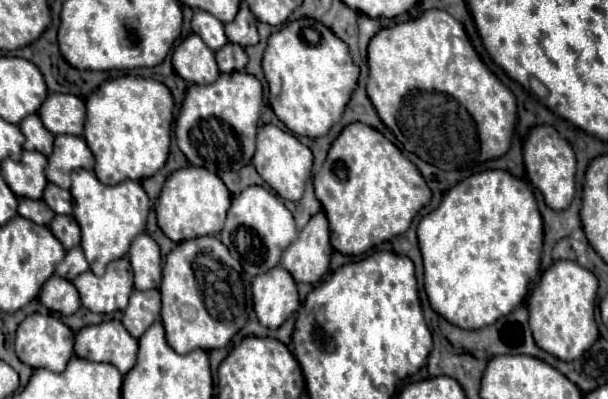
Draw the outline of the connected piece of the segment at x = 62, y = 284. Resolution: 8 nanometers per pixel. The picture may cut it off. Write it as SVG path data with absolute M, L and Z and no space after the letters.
M50 276L48 284L40 290L38 300L50 308L52 312L60 312L62 316L70 316L80 308L80 298L70 280L64 280L62 276Z

